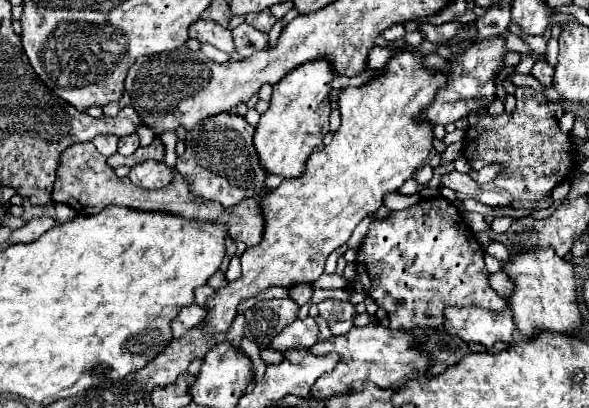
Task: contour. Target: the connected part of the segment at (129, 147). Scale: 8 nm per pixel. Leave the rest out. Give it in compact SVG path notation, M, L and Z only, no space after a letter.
M132 133L132 135L120 139L120 143L118 143L118 153L120 153L120 155L132 155L138 147L140 147L140 143L138 143L138 135Z

